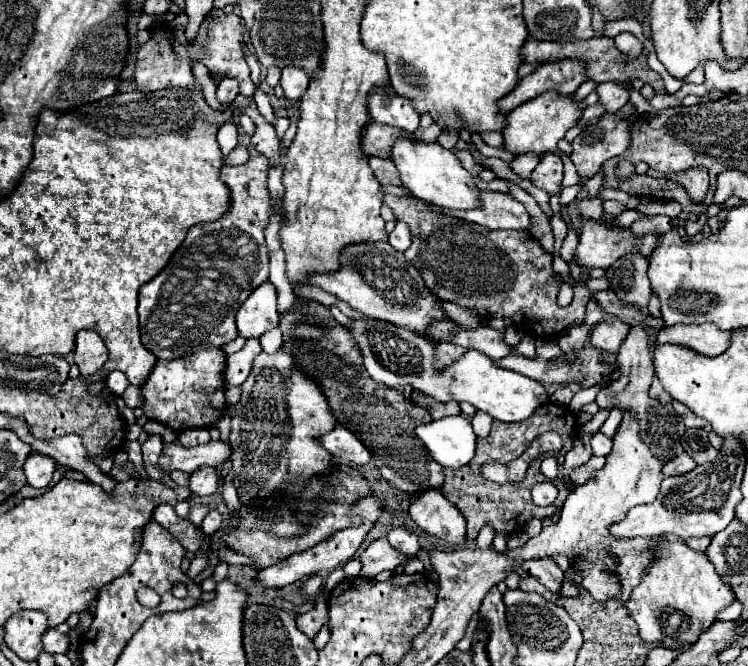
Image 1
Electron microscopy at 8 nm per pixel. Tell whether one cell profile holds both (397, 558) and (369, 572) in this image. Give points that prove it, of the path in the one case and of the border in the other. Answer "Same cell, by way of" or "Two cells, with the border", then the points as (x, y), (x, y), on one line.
Same cell, by way of (383, 563)

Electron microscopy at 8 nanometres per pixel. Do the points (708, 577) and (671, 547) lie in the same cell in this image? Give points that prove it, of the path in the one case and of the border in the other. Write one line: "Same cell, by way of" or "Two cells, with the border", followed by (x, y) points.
Same cell, by way of (705, 573)

